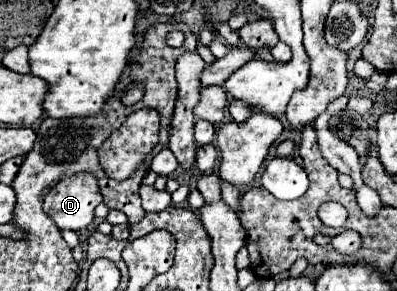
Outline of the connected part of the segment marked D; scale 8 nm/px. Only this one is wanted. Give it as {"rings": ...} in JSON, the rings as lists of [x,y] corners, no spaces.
{"rings":[[[77,173],[51,187],[43,201],[43,211],[59,229],[81,231],[93,223],[93,211],[101,201],[97,179],[91,173]]]}

